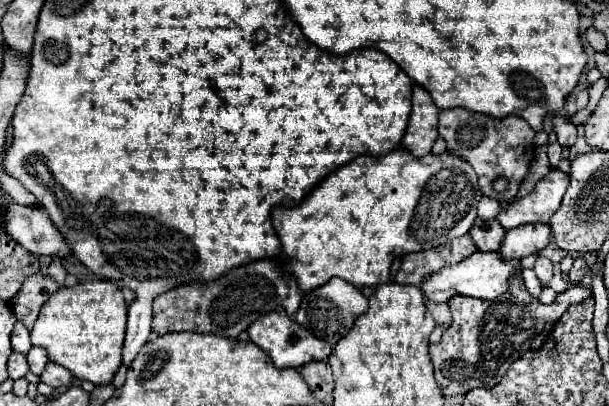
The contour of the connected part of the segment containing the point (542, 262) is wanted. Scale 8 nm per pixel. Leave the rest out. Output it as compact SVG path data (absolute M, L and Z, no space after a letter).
M537 255L537 261L535 261L533 269L535 269L535 273L537 273L537 277L539 277L539 281L543 285L547 285L551 281L551 277L553 277L553 263L547 257Z

